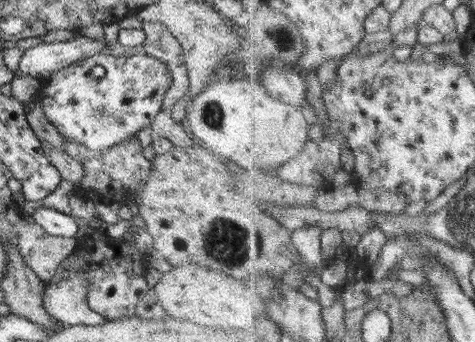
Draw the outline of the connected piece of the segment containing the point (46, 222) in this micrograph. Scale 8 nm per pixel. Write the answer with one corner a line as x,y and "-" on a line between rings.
39,206
31,215
32,224
36,223
45,234
59,238
74,237
77,232
75,220
57,210

